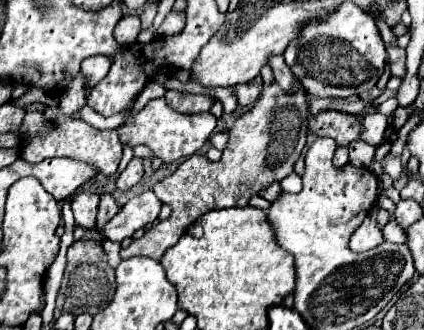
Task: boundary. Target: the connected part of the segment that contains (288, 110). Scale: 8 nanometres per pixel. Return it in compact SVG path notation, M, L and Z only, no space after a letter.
M277 84L263 86L255 106L243 112L229 130L229 146L223 150L221 160L210 162L206 156L193 154L183 164L179 164L179 168L169 178L155 184L157 198L163 204L169 204L173 212L165 222L157 222L141 238L133 240L131 246L121 248L121 258L139 254L161 258L171 246L177 244L187 228L209 210L247 206L251 196L289 176L305 146L307 106L309 102L305 94L285 94L285 90L281 90Z

